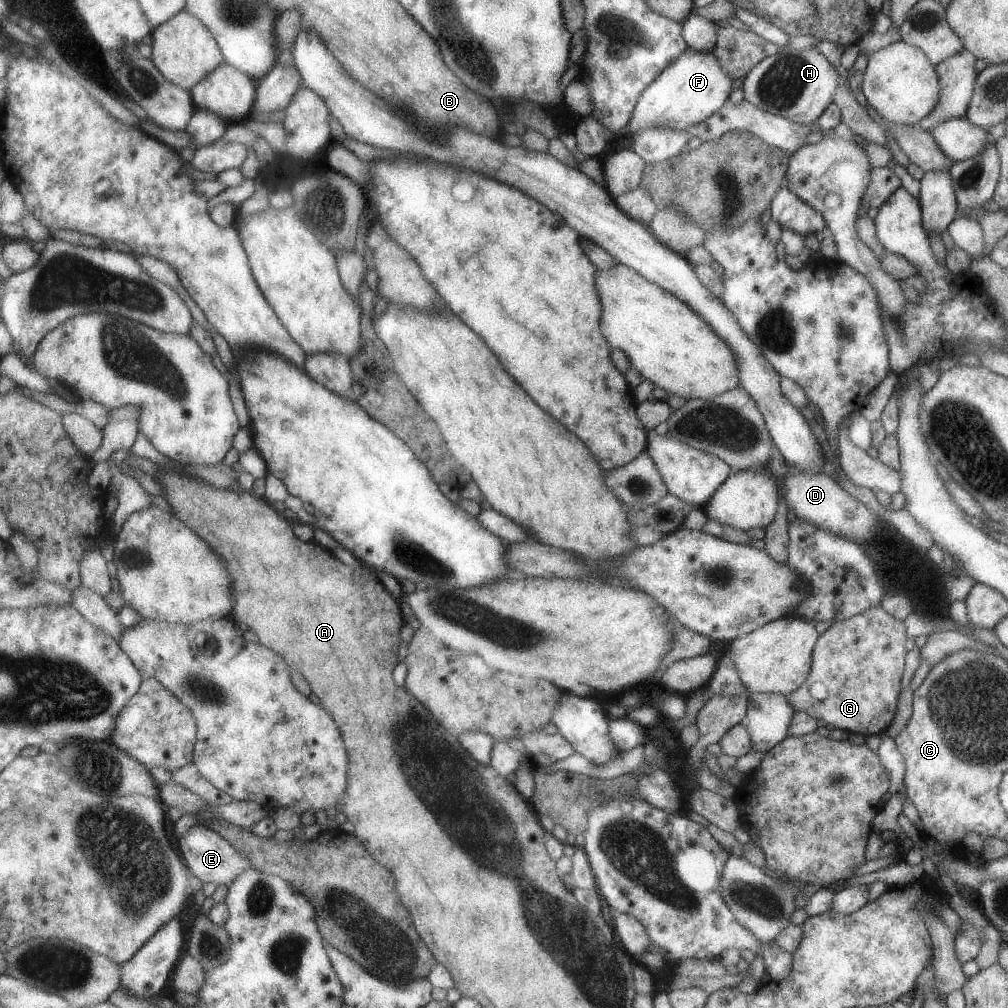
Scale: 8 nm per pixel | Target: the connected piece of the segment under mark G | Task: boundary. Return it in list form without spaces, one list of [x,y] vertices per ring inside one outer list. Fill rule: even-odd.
[[[881,605],[860,612],[847,620],[835,622],[816,641],[806,682],[798,690],[787,694],[787,699],[796,711],[807,712],[817,720],[820,718],[827,724],[833,724],[836,729],[864,735],[865,738],[869,735],[882,735],[896,716],[899,695],[903,689],[901,680],[907,654],[905,650],[907,638],[904,620],[894,618]],[[818,681],[824,684],[824,698],[820,700],[809,693],[810,685]]]

